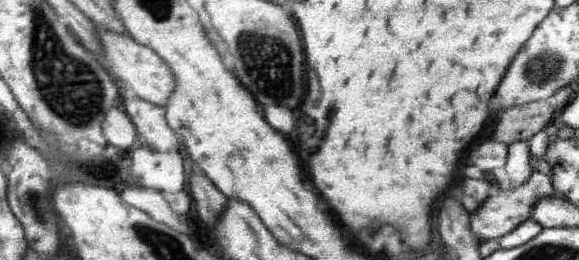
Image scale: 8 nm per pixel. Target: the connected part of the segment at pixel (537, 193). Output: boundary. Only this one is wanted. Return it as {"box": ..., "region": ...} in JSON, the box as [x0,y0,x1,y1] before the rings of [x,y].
{"box":[469,170,558,241],"region":[[[532,170],[531,177],[523,184],[516,186],[512,190],[503,190],[500,188],[495,196],[488,196],[487,200],[477,208],[477,211],[469,217],[469,229],[478,240],[488,241],[499,239],[507,233],[511,233],[519,223],[530,219],[533,212],[533,205],[537,204],[539,198],[547,198],[548,195],[558,195],[552,186],[552,179],[539,171]]]}

